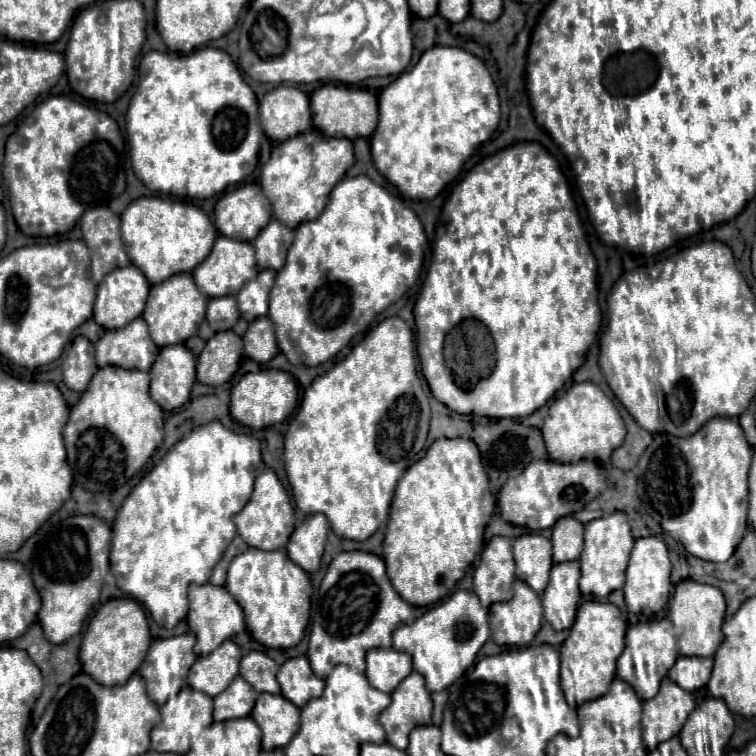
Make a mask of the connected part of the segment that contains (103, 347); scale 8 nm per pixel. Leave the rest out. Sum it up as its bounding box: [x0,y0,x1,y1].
[95,317,159,371]

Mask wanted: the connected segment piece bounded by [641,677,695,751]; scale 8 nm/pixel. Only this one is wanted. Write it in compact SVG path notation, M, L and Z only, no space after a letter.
M665 677L657 697L643 701L642 739L647 749L653 751L661 741L675 737L693 709L695 697Z

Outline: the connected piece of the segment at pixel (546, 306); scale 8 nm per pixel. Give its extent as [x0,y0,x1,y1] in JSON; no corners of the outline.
[414,143,601,419]

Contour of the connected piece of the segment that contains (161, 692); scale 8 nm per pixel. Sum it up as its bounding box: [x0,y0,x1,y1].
[139,633,197,707]

